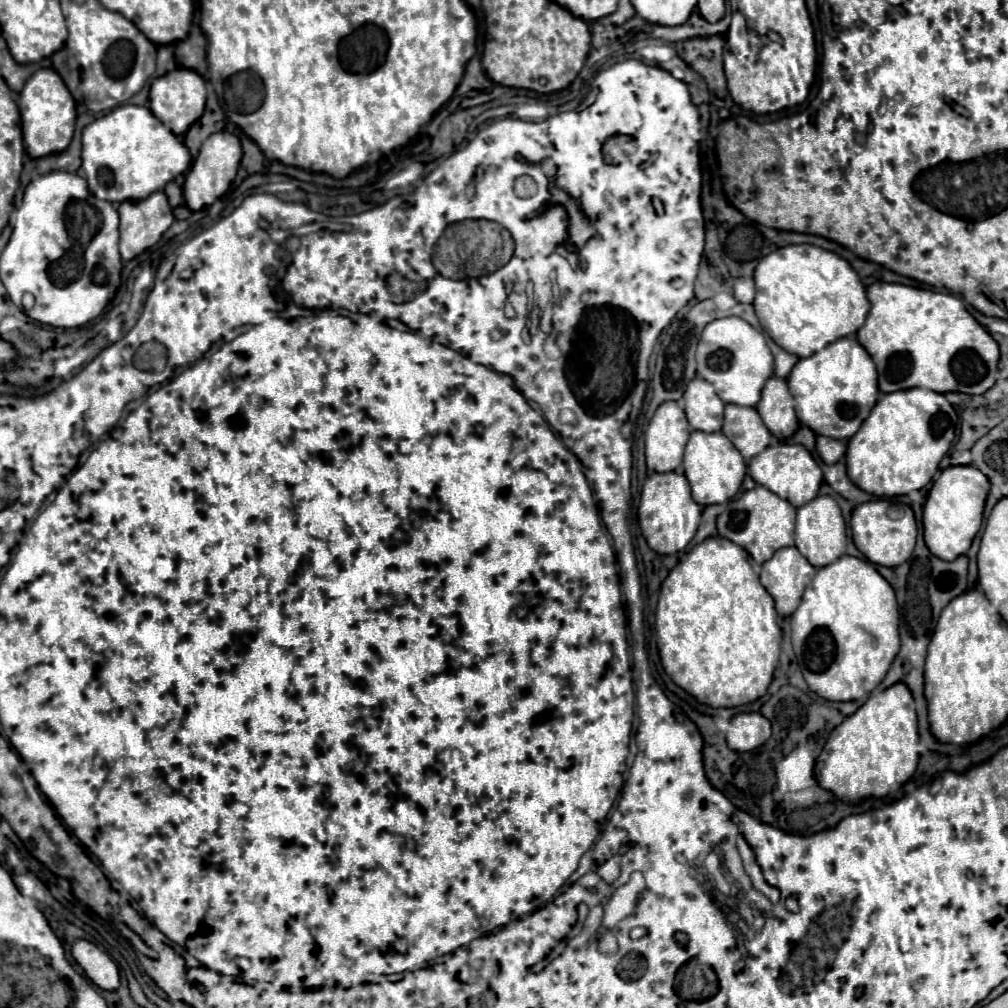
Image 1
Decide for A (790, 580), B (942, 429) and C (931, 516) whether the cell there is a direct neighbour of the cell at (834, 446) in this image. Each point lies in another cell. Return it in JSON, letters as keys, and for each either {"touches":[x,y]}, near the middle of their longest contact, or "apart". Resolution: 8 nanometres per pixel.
{"A":"apart","B":{"touches":[846,450]},"C":"apart"}

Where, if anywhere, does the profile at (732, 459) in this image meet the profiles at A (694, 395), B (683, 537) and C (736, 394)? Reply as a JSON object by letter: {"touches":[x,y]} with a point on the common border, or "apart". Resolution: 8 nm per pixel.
{"A":{"touches":[706,431]},"B":{"touches":[690,490]},"C":"apart"}

